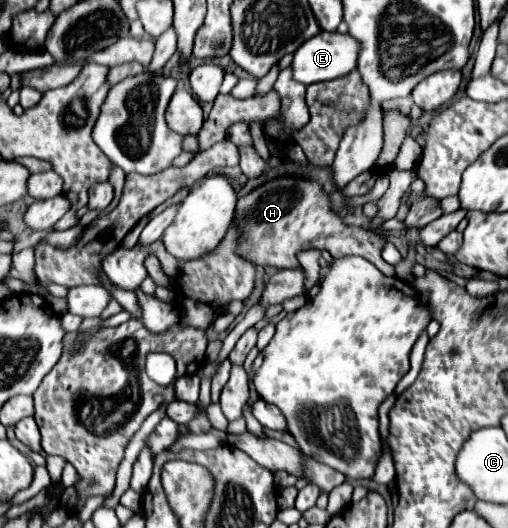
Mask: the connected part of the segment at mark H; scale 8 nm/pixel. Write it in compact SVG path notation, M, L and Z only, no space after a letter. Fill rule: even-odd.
M276 178L256 188L254 192L242 196L236 204L234 224L242 228L242 240L238 252L260 266L276 266L276 268L298 268L296 254L308 248L324 248L334 258L340 256L362 256L372 262L386 276L394 276L394 270L382 258L382 248L388 242L386 236L348 226L340 220L340 216L330 208L328 194L312 180L298 178Z

